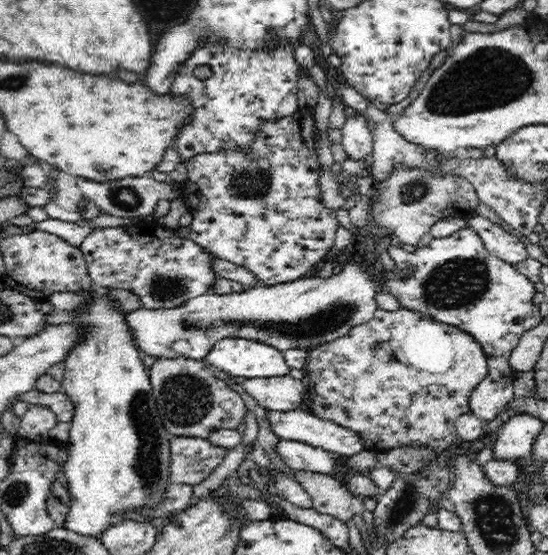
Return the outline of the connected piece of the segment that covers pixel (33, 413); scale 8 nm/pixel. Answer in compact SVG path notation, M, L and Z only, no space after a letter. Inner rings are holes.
M31 405L21 417L18 436L32 441L47 440L47 435L55 428L58 420L51 409L43 405Z

